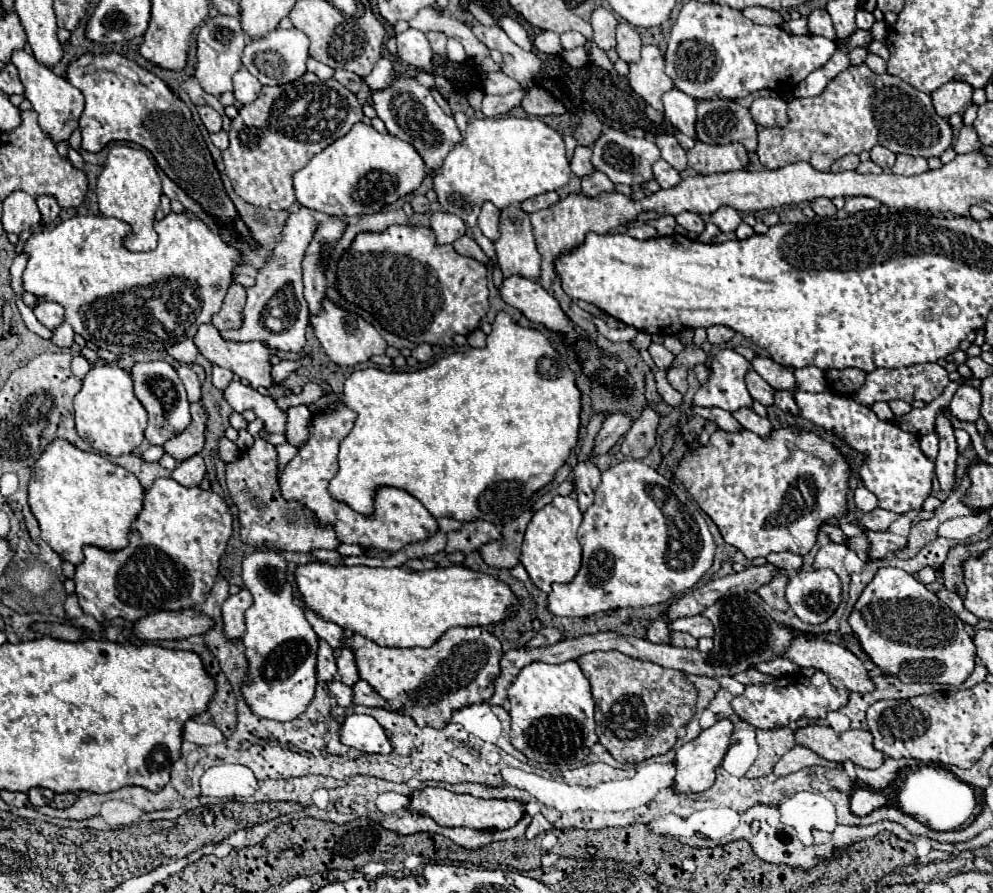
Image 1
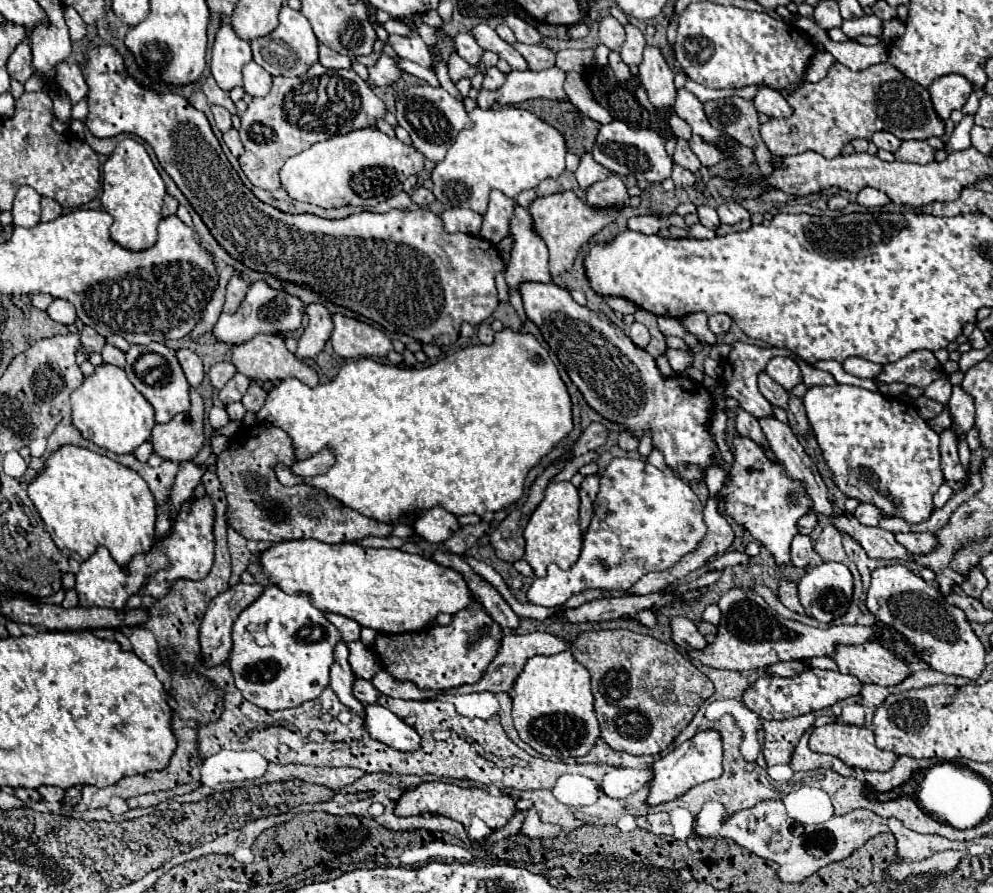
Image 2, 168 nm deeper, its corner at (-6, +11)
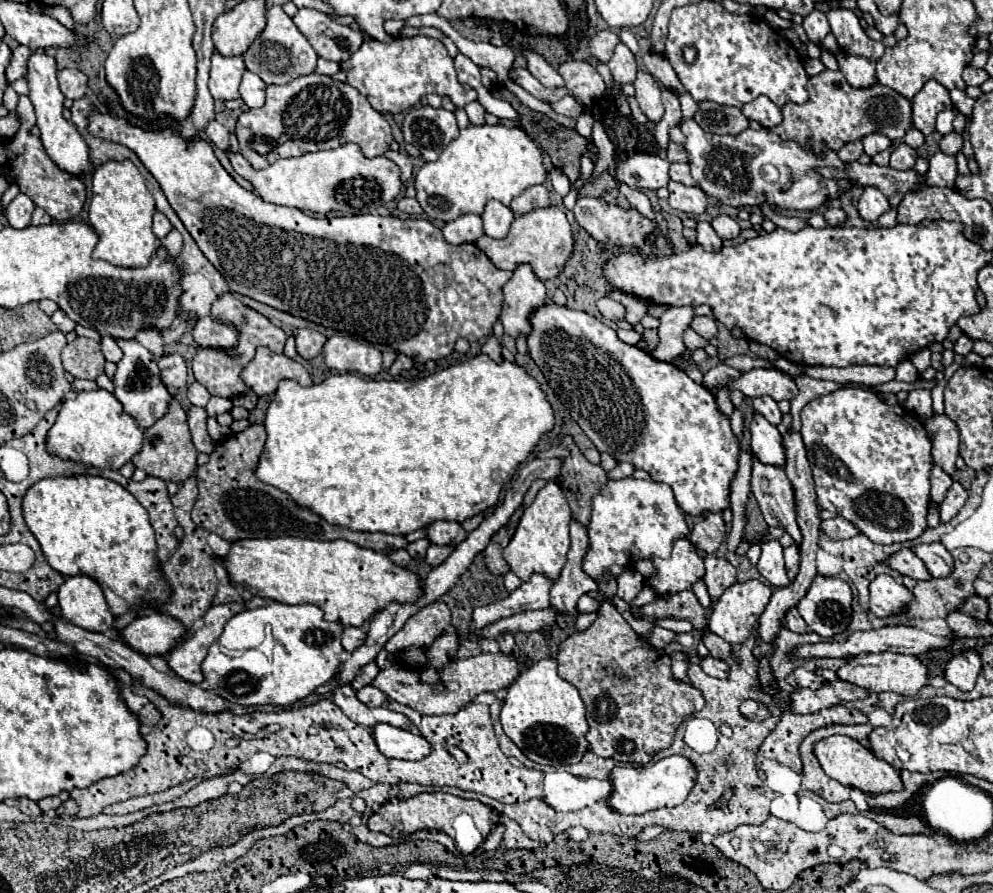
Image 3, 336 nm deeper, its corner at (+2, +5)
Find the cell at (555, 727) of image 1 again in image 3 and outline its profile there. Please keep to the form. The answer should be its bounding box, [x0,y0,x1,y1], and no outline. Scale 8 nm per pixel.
[501,659,589,765]

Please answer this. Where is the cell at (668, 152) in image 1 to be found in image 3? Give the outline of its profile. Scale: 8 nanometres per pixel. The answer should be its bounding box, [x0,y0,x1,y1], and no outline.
[671,163,695,185]

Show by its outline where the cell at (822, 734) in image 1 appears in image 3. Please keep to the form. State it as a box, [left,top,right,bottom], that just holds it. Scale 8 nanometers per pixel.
[815,735,903,795]

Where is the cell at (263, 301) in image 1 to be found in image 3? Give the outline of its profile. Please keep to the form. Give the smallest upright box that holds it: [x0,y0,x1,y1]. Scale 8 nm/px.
[193,317,237,347]

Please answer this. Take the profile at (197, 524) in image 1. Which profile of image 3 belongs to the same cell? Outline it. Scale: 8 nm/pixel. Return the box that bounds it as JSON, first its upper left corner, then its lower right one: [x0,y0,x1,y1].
[59,575,115,633]

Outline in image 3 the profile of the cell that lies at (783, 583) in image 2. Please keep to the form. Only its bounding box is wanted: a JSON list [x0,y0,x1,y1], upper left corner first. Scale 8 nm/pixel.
[785,609,807,633]

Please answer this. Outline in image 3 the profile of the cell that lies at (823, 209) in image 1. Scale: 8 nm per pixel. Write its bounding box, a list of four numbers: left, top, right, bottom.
[825,209,847,227]

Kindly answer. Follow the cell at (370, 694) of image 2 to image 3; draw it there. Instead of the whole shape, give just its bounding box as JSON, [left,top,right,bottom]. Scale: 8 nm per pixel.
[357,685,387,707]

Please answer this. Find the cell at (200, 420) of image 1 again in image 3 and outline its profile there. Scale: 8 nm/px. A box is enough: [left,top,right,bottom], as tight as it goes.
[131,399,197,483]

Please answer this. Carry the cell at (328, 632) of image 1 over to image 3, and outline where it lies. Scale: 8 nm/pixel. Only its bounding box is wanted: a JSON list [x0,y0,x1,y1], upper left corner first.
[343,627,367,651]

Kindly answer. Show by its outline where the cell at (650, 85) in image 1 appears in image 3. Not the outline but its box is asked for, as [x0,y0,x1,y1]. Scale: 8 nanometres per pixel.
[633,71,665,123]

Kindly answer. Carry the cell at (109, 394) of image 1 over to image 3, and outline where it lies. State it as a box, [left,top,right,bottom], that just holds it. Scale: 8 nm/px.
[47,389,143,469]

